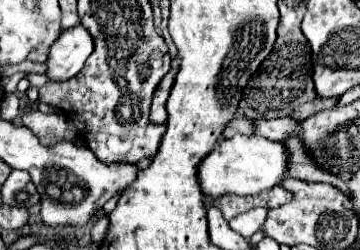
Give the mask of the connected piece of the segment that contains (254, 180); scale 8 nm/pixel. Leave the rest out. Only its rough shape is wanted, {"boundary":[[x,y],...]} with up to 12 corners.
{"boundary":[[221,139],[199,163],[207,199],[257,195],[283,177],[283,143]]}

